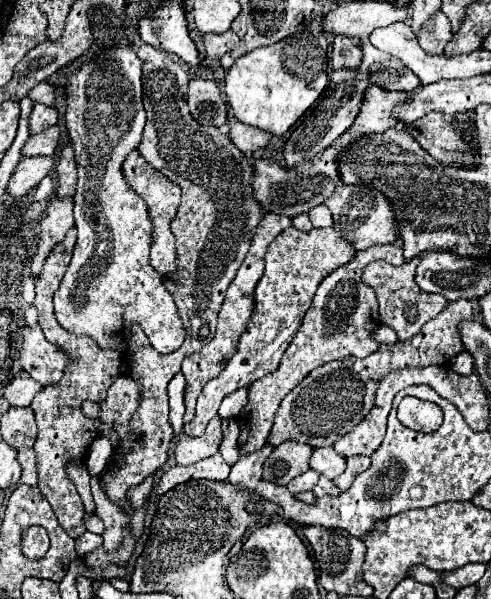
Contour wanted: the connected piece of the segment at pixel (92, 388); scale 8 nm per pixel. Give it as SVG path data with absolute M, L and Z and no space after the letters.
M72 227L66 233L66 239L62 243L58 243L52 249L52 255L46 259L44 271L36 279L36 299L34 299L34 307L38 309L38 323L44 331L46 339L50 343L56 343L64 351L68 351L72 355L74 363L68 367L66 375L62 377L62 381L58 385L49 385L41 389L35 395L30 406L34 412L38 429L36 443L34 443L36 467L38 467L38 487L44 493L44 497L50 501L50 505L52 505L60 525L66 529L66 533L72 539L78 539L82 533L86 533L84 507L82 507L80 495L78 495L76 487L72 485L72 481L68 479L64 467L70 459L84 457L90 443L98 437L98 431L96 431L98 421L84 417L80 403L86 399L90 399L90 401L104 401L106 399L108 387L120 377L118 369L122 363L122 353L114 351L114 349L102 351L88 337L76 337L76 335L68 333L64 327L60 327L60 323L56 323L52 295L58 289L60 279L64 277L64 273L68 269L68 259L72 257L74 243L76 243L76 229Z

